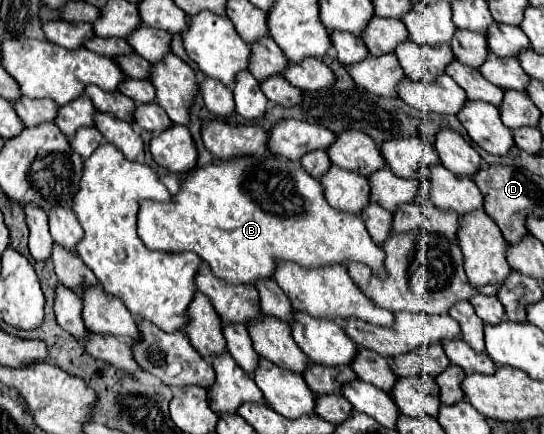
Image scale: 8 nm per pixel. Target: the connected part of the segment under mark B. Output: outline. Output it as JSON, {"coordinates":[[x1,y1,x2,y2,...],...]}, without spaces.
{"coordinates":[[240,157,236,161,218,161,194,169,170,203,144,201,138,213,138,235,152,251,196,253,206,261,212,273,228,285,256,285,260,279,272,279,278,263,298,263,304,269,326,265,348,265,352,261,368,265,378,279,386,279,384,251,368,237,364,221,356,215,338,213,324,197,324,187,304,173,300,163,284,157]]}

